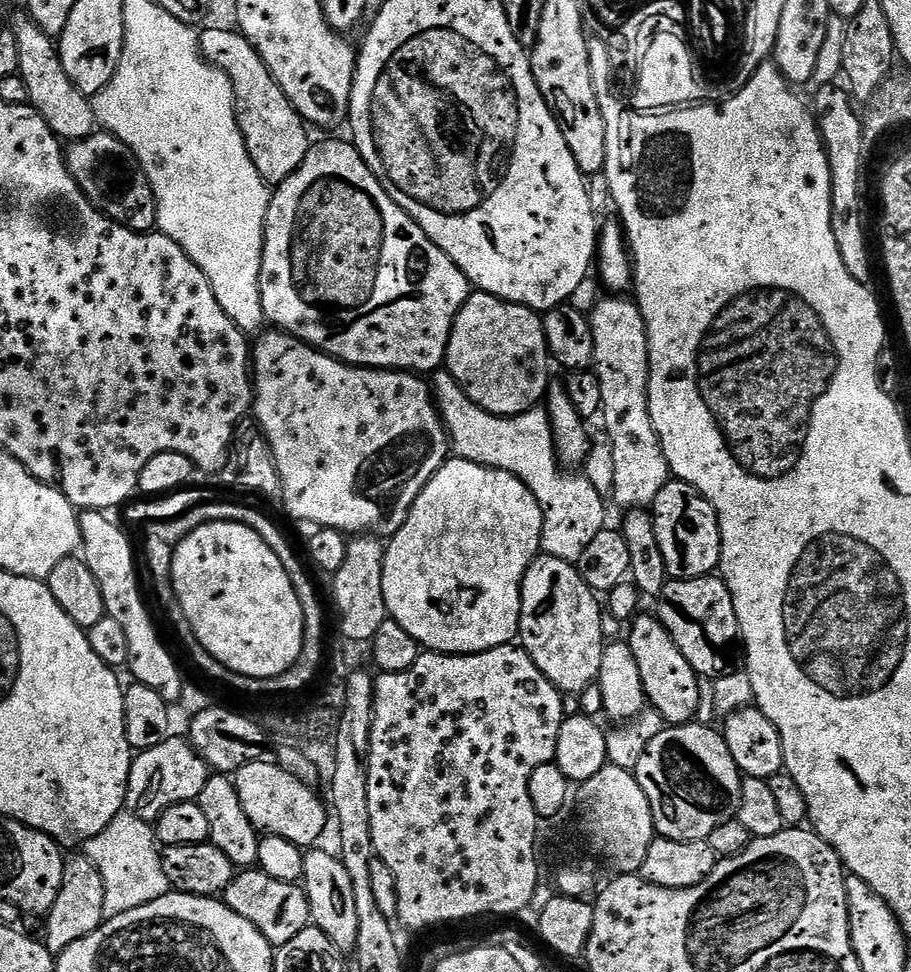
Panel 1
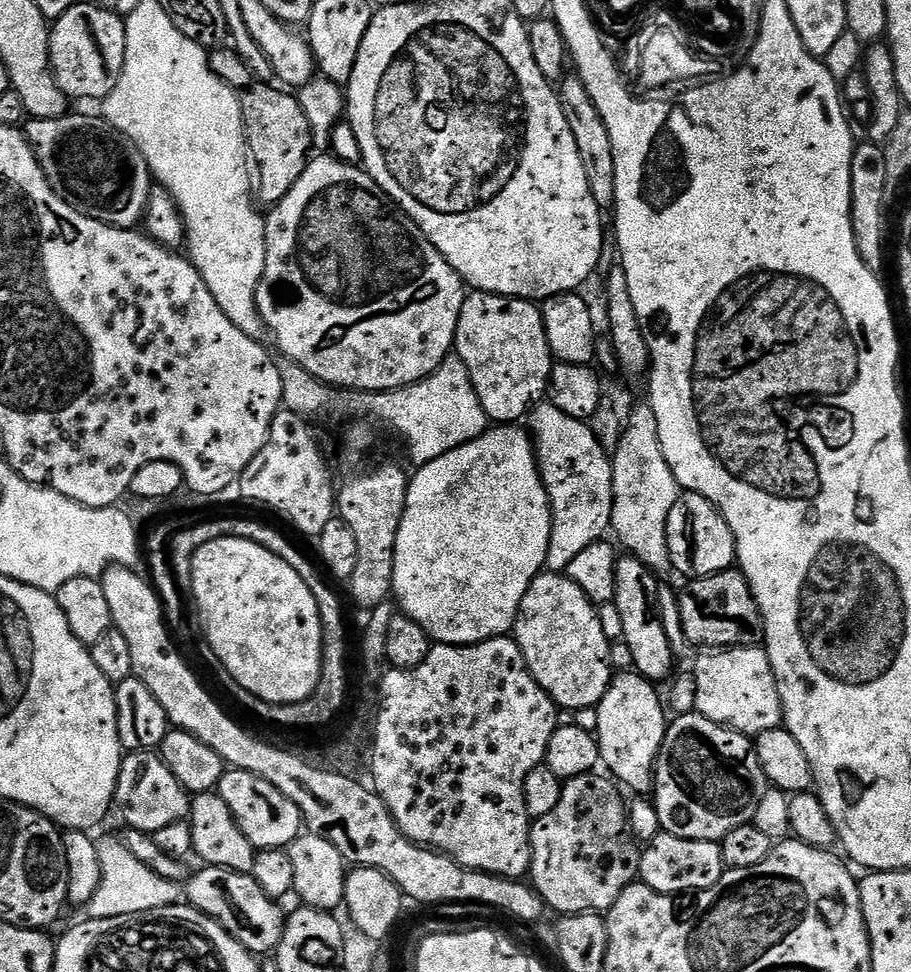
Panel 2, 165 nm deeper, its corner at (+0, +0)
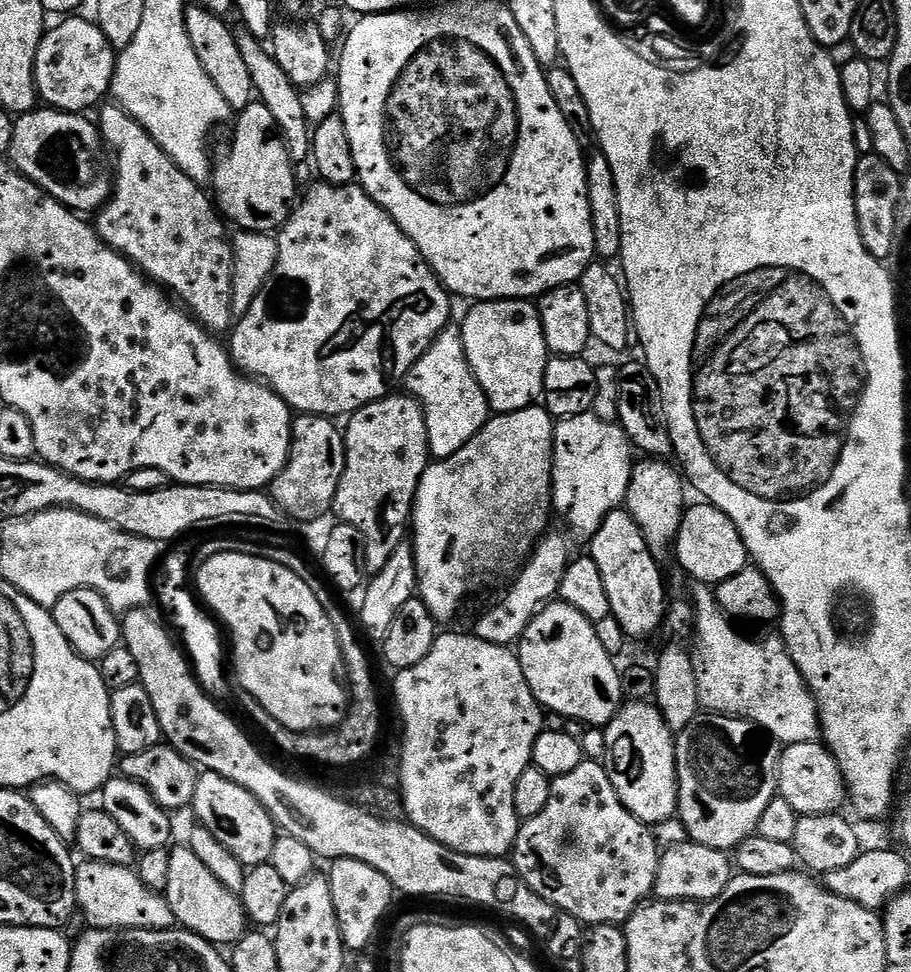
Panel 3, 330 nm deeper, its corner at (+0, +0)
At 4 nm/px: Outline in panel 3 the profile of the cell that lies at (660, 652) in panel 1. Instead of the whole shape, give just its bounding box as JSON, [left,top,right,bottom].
[590,510,670,640]

